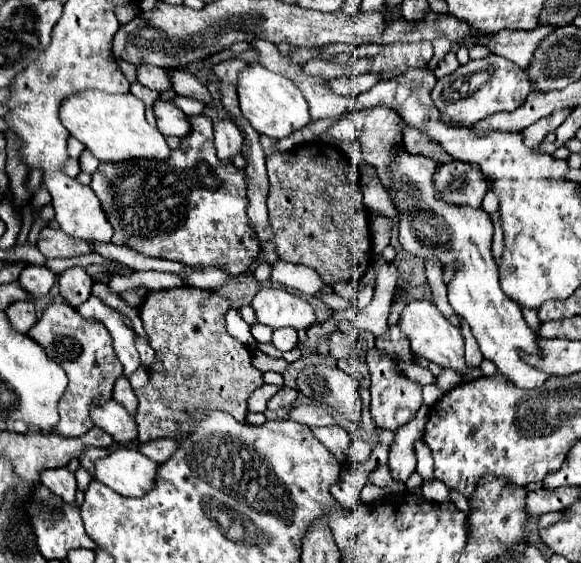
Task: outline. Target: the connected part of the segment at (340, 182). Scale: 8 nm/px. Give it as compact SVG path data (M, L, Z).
M317 140L313 144L303 144L297 150L275 152L267 156L267 172L271 182L267 198L269 224L273 230L271 242L275 244L279 260L313 268L321 276L323 284L333 286L337 282L359 282L373 262L369 212L363 206L361 188L347 180L347 164L343 152L337 146L329 146Z

